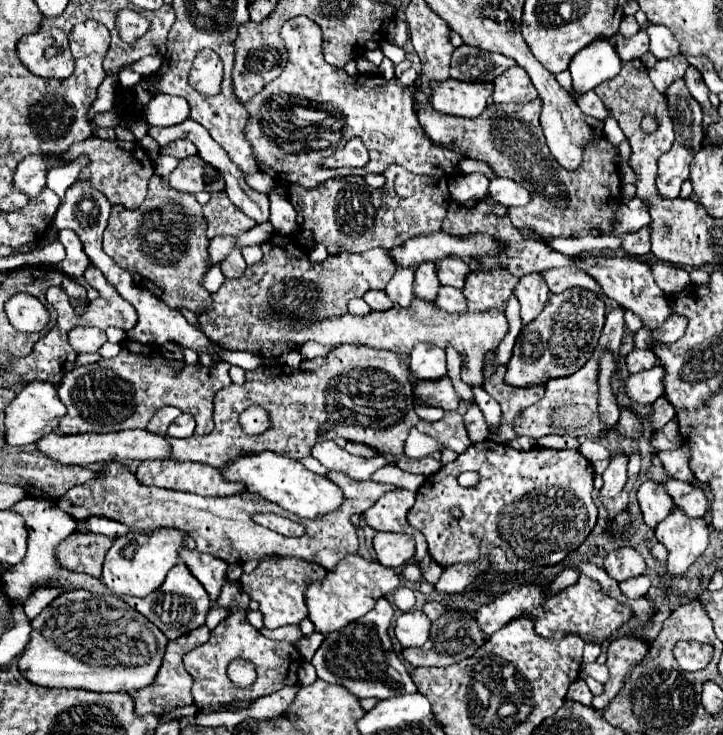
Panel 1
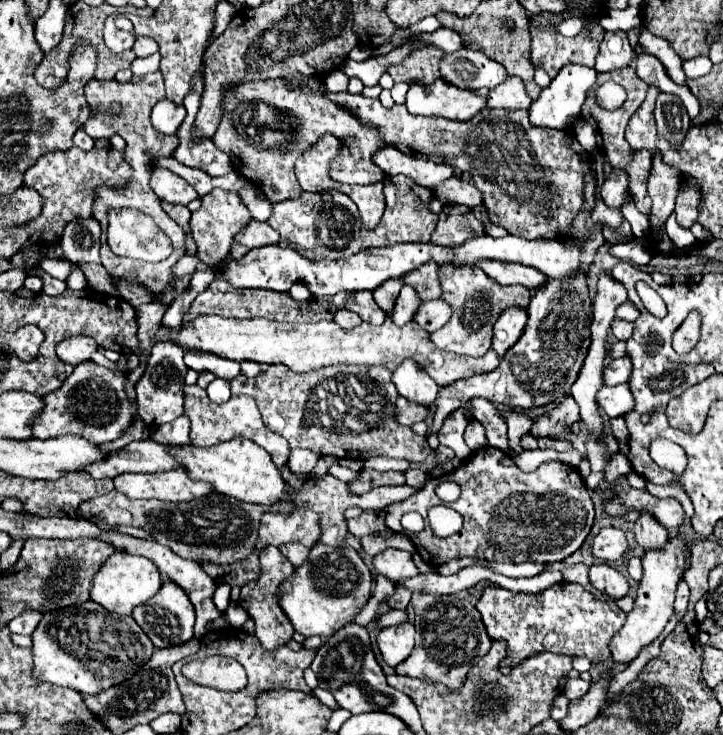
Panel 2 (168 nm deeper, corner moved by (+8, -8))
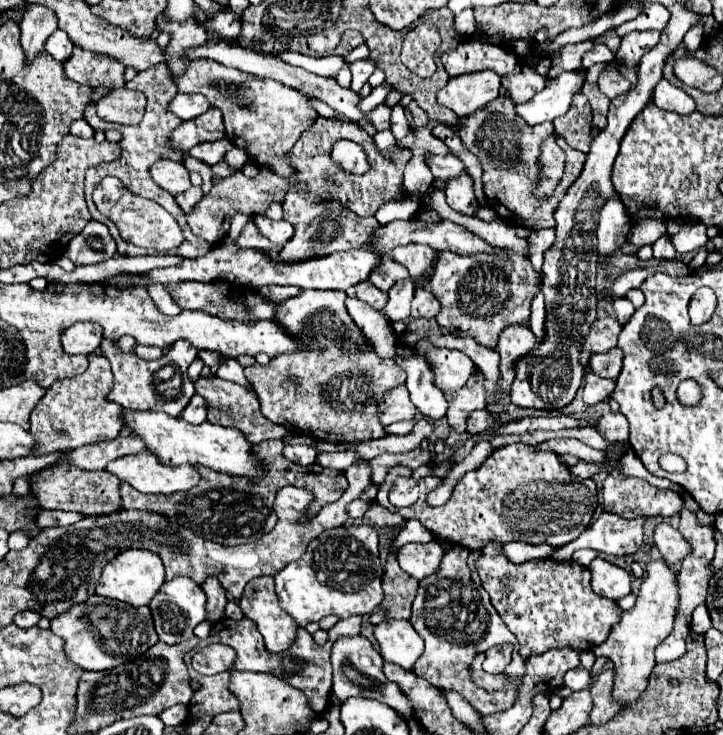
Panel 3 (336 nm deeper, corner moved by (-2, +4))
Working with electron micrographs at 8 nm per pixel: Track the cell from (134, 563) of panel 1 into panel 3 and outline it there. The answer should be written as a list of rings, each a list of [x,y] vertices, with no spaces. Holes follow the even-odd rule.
[[[126,550],[126,552],[120,552],[114,560],[110,560],[110,564],[106,564],[106,568],[102,570],[96,594],[126,602],[132,606],[144,606],[144,604],[150,604],[150,600],[154,598],[154,594],[160,590],[162,584],[164,584],[164,564],[158,554],[146,552],[146,550]]]

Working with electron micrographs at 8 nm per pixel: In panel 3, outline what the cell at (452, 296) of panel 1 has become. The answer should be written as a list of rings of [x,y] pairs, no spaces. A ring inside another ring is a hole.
[[[416,288],[414,300],[412,300],[412,316],[414,318],[434,318],[440,312],[440,308],[442,308],[442,304],[430,290]]]

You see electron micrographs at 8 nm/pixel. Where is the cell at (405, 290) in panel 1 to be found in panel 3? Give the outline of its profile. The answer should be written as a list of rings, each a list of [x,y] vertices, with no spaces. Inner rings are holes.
[[[390,258],[386,260],[386,264],[382,264],[382,268],[378,268],[378,272],[374,272],[374,276],[370,276],[370,282],[382,292],[388,292],[398,280],[406,280],[406,278],[408,278],[406,268],[402,268],[402,264]]]

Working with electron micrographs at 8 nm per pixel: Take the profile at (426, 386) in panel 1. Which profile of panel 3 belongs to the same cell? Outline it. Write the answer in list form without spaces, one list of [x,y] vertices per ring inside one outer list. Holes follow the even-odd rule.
[[[398,386],[386,392],[378,410],[380,410],[380,422],[384,426],[398,422],[398,420],[410,420],[416,414],[416,406],[410,402],[406,386]]]

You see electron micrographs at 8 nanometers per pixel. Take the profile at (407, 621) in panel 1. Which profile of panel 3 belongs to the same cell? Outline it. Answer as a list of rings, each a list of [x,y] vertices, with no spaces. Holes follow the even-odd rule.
[[[386,620],[374,628],[374,636],[380,644],[382,658],[406,670],[412,670],[414,662],[424,652],[424,640],[410,620]]]

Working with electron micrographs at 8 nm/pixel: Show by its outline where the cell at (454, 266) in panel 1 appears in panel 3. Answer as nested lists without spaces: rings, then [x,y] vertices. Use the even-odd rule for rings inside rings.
[[[408,244],[408,246],[392,250],[392,258],[398,260],[402,266],[406,266],[410,272],[410,278],[418,282],[420,286],[426,284],[426,274],[434,264],[436,254],[438,252],[434,248],[424,244]]]

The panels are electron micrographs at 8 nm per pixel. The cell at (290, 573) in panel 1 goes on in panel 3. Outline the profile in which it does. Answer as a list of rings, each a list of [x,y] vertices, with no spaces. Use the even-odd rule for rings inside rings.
[[[260,576],[250,580],[240,598],[240,606],[244,616],[256,622],[270,652],[284,652],[290,648],[296,638],[298,624],[280,608],[274,592],[274,578]]]

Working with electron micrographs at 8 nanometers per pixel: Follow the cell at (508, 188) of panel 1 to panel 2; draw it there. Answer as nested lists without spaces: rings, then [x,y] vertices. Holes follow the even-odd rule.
[[[452,176],[446,182],[434,186],[432,192],[442,204],[464,204],[464,206],[470,206],[470,208],[482,204],[480,190],[476,190],[468,182],[462,182],[458,176]]]

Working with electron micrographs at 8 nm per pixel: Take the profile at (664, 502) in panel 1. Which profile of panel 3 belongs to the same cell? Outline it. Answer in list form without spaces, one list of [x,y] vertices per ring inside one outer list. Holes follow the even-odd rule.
[[[660,522],[656,526],[656,530],[654,530],[654,542],[656,542],[658,550],[660,550],[660,556],[670,566],[676,564],[676,562],[680,562],[690,552],[690,544],[668,522]]]

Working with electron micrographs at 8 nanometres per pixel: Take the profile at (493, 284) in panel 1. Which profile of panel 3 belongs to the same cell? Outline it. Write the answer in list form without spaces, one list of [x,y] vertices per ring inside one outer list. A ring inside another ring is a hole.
[[[450,250],[438,252],[434,274],[430,280],[430,292],[442,302],[442,310],[436,320],[454,336],[470,336],[480,346],[496,348],[502,328],[510,324],[528,324],[530,302],[538,292],[538,282],[540,278],[534,272],[530,260],[520,254],[510,254],[510,264],[502,264],[502,260],[498,260],[496,256],[462,256]]]

